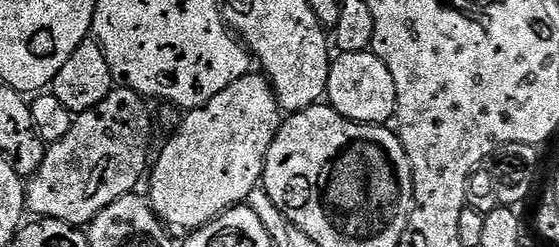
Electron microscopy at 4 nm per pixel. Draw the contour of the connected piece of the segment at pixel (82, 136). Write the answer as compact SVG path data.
M114 88L99 104L80 111L74 117L71 132L46 149L43 164L28 179L28 213L38 219L54 218L85 228L107 204L134 193L151 166L149 141L153 138L153 118L148 105L134 90Z

